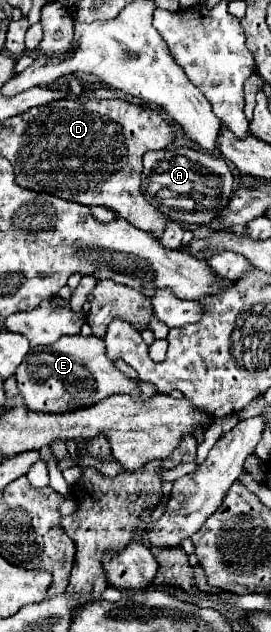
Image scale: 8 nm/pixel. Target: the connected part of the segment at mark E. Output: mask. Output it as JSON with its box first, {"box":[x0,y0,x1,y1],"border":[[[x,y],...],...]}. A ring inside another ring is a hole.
{"box":[16,335,158,411],"border":[[[66,335],[52,345],[32,349],[24,363],[16,371],[18,389],[28,407],[34,411],[74,411],[82,407],[90,407],[104,397],[110,395],[130,395],[132,399],[150,399],[158,391],[154,383],[130,379],[124,375],[114,361],[106,357],[106,345],[98,337],[82,337],[82,335]]]}

